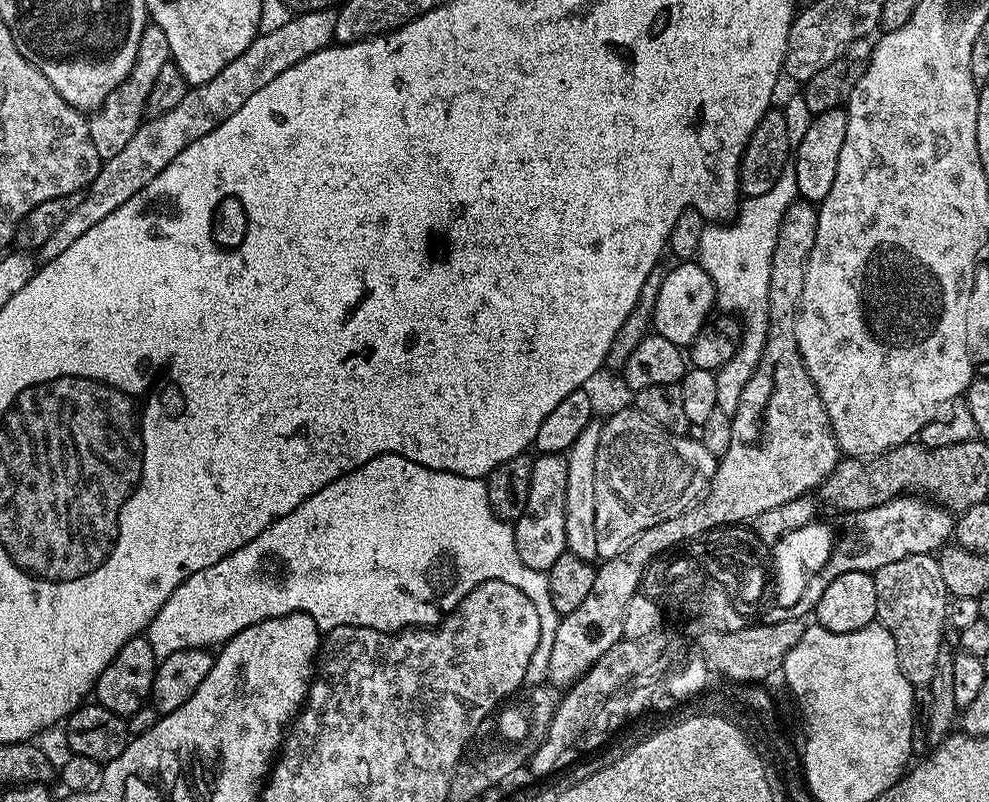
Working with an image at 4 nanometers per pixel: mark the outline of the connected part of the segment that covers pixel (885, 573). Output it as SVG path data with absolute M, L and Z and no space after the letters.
M935 555L907 556L899 562L890 562L890 566L882 566L882 570L875 572L876 589L878 590L878 610L876 620L890 634L898 650L898 666L902 666L902 674L913 686L931 685L936 677L936 671L942 666L940 647L944 644L944 628L948 624L948 609L950 597L946 586L942 582L940 563Z

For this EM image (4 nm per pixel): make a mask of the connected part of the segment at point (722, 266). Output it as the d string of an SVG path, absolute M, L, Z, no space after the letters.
M789 166L782 170L778 182L774 182L774 186L766 190L766 194L747 197L727 222L708 222L702 230L698 263L713 280L716 288L715 303L728 312L744 312L744 320L748 323L744 328L744 341L739 341L736 355L716 373L716 407L723 412L731 414L738 410L742 392L750 382L764 352L764 340L768 336L770 266L774 250L778 246L780 227L784 225L784 215L788 212L788 207L797 203L797 200L796 170Z

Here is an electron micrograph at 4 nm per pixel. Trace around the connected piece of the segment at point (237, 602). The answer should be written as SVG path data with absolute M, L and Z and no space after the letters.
M382 454L378 458L358 466L354 471L339 476L334 482L322 486L322 490L318 490L318 494L306 498L306 502L302 502L294 510L290 510L290 514L275 520L271 526L258 534L258 538L254 538L243 544L238 550L228 553L226 558L222 558L222 562L214 562L214 566L206 566L206 570L198 570L198 574L190 574L190 578L186 578L186 582L182 582L182 586L178 586L174 590L174 594L170 594L170 598L166 598L162 610L158 610L158 614L149 622L146 635L156 657L163 658L170 654L178 654L178 650L211 649L212 644L223 645L225 642L233 640L242 630L246 630L258 622L278 620L296 613L304 613L310 617L316 623L317 628L321 630L338 626L362 626L363 628L373 628L379 632L400 634L411 629L413 627L411 624L418 624L414 626L439 625L442 614L455 612L461 602L475 588L491 580L505 583L506 586L514 586L522 594L526 594L526 598L530 598L530 602L538 610L540 637L538 646L530 658L530 670L526 674L524 684L528 686L543 685L548 680L550 650L554 646L554 634L560 625L561 616L554 610L554 602L550 602L550 586L547 575L538 570L530 570L530 566L526 566L522 562L522 558L518 558L518 546L514 542L514 527L509 521L500 519L496 511L492 509L487 483L483 479L475 480L442 470L430 470L426 466L422 466L418 462L410 462L410 458L402 458L398 454Z

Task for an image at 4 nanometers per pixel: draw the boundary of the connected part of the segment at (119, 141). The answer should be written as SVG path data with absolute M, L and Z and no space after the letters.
M151 22L145 24L142 38L138 42L136 61L128 77L109 93L99 107L91 109L87 117L90 142L94 142L94 150L98 150L101 161L118 158L126 142L130 142L130 138L134 138L134 134L139 132L146 116L150 90L154 90L154 82L158 78L158 73L162 71L162 66L166 66L169 62L170 42L166 42L166 34L162 34L162 30L156 24Z

